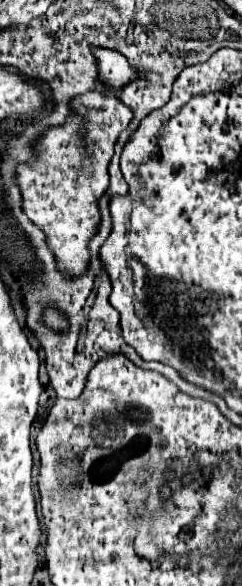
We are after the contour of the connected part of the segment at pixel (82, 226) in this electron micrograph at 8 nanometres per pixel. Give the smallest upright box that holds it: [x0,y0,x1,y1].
[16,92,132,276]

